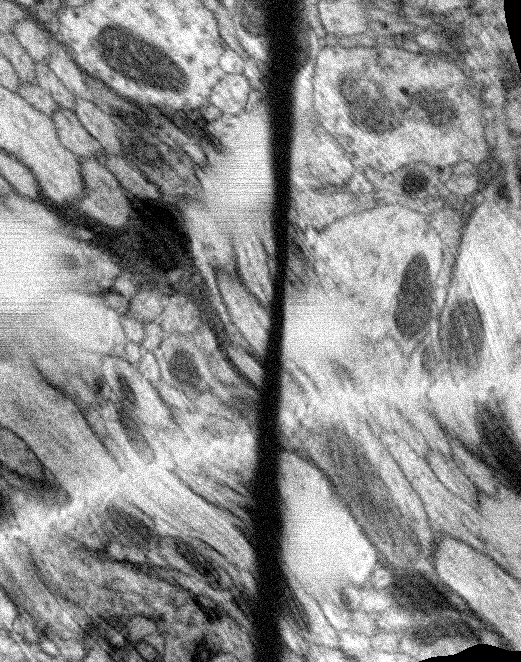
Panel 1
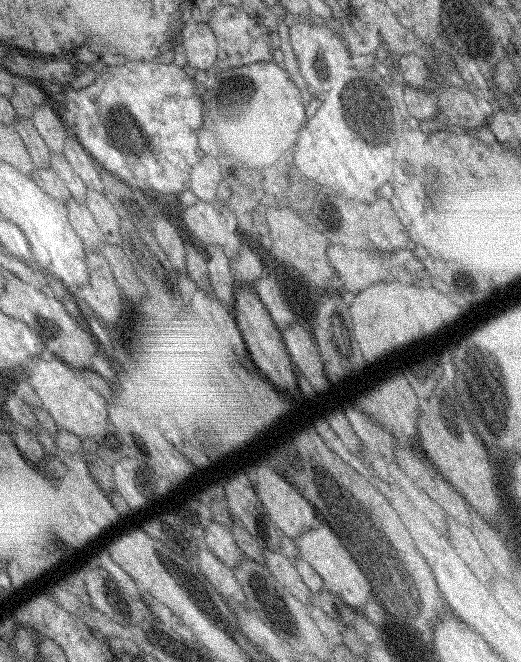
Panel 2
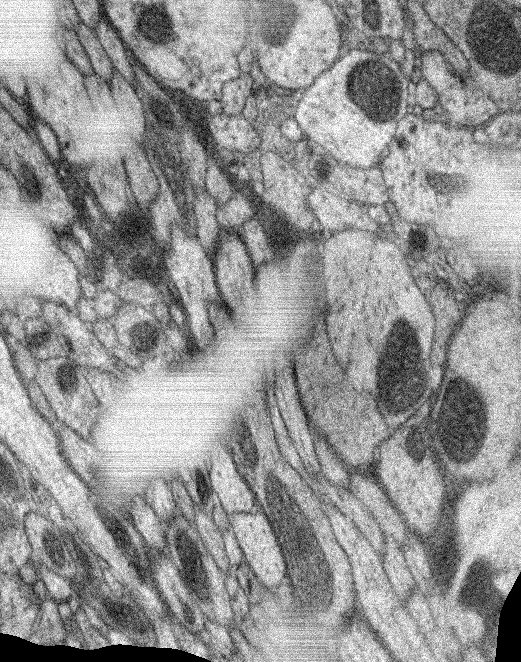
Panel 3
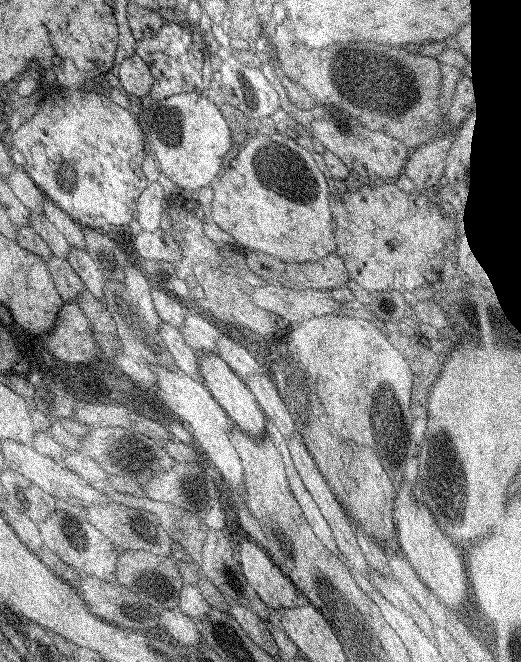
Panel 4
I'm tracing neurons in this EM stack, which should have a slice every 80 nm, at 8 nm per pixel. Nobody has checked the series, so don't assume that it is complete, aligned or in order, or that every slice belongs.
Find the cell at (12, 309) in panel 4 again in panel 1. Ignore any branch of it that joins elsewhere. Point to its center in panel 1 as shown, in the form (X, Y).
(12, 124)

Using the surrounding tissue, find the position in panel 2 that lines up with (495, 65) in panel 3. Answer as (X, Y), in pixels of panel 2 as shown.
(471, 56)

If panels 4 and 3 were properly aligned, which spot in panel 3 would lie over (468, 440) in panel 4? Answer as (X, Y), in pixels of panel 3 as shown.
(489, 396)

